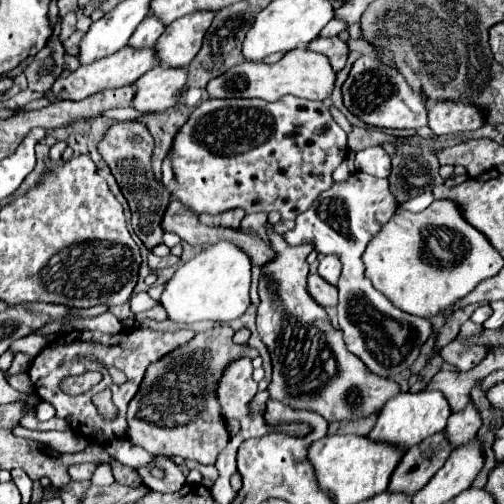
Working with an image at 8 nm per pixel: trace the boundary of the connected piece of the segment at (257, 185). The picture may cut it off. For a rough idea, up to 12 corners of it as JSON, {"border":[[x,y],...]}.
{"border":[[202,102],[170,148],[194,214],[296,220],[348,134],[324,102]]}

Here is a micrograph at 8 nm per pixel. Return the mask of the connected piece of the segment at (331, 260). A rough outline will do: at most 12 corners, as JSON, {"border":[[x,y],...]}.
{"border":[[322,256],[318,274],[338,284],[342,264],[334,256]]}

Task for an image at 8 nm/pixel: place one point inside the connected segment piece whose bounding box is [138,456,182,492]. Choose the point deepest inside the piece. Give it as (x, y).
(172, 482)

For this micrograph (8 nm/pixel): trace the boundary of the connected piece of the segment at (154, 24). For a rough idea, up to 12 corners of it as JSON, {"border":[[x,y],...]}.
{"border":[[148,16],[128,40],[134,48],[152,48],[164,24]]}

